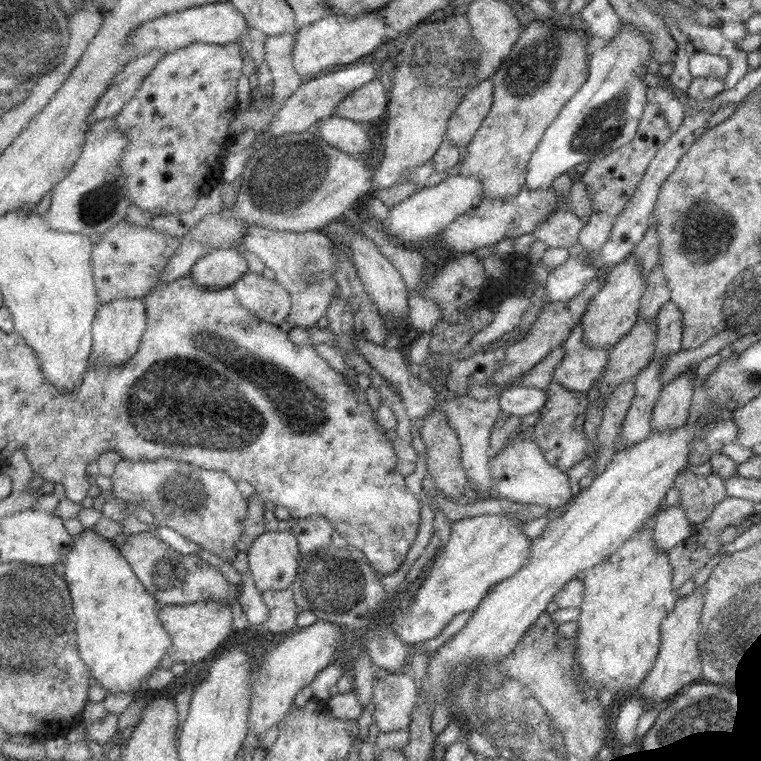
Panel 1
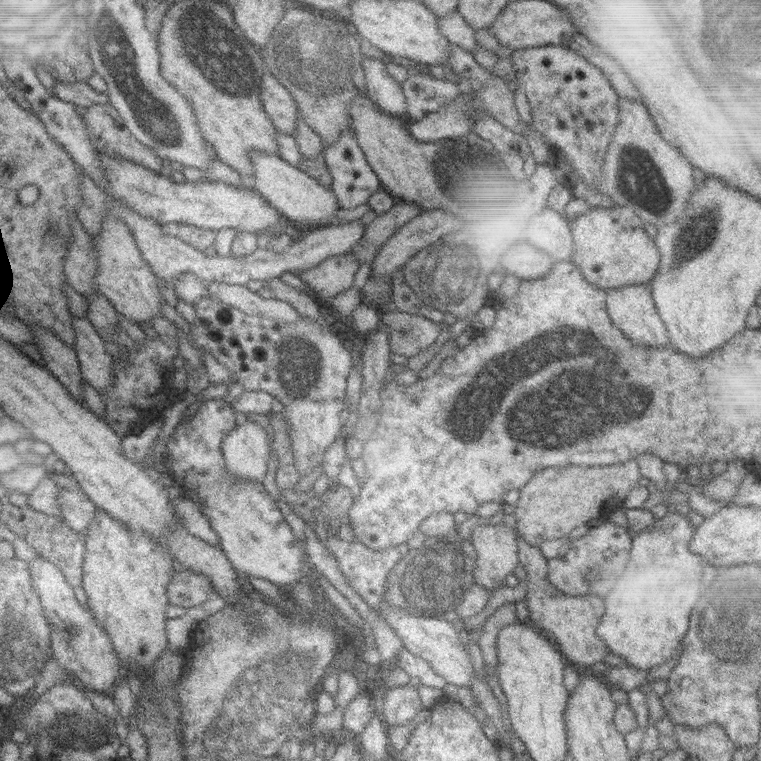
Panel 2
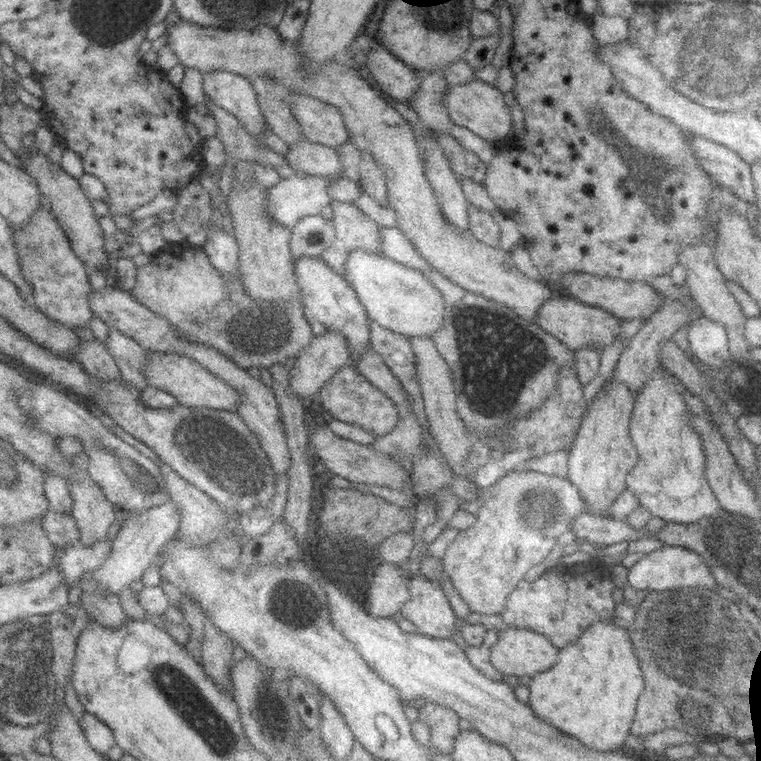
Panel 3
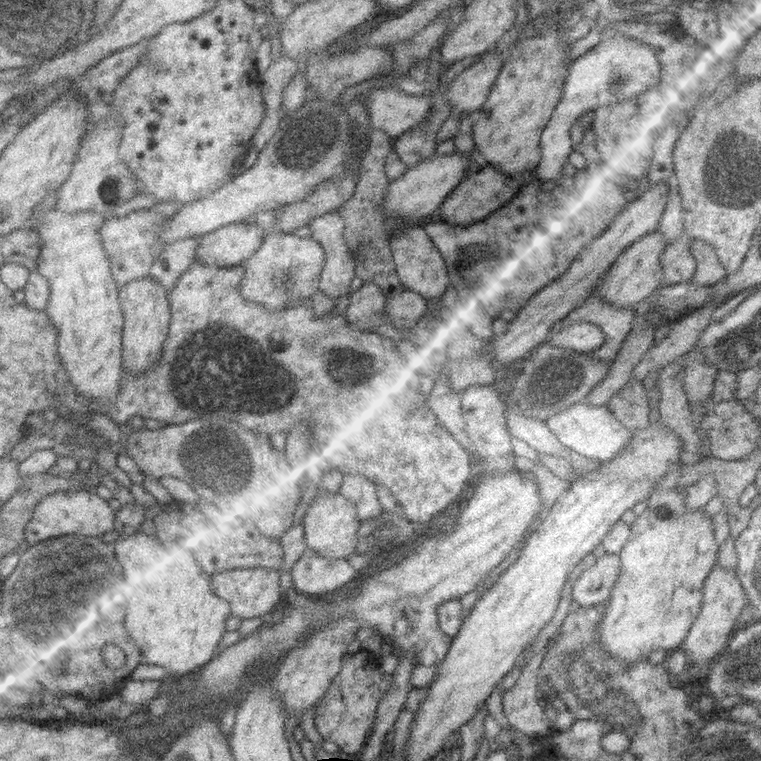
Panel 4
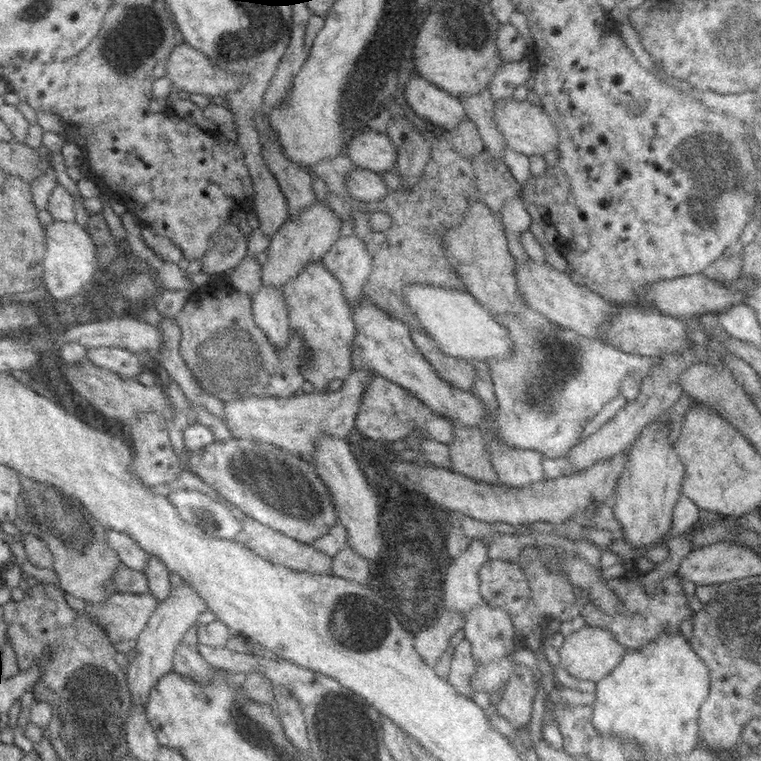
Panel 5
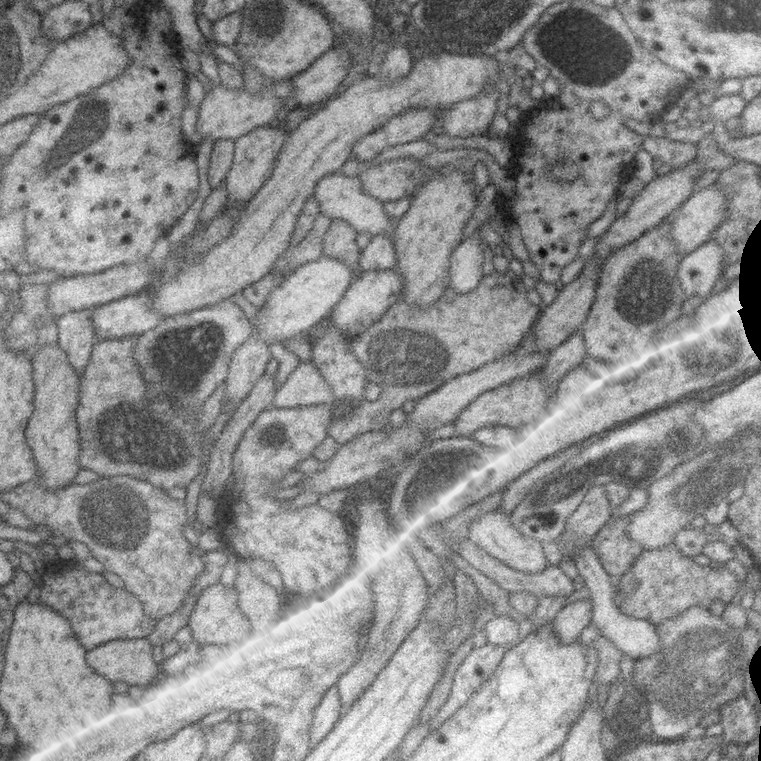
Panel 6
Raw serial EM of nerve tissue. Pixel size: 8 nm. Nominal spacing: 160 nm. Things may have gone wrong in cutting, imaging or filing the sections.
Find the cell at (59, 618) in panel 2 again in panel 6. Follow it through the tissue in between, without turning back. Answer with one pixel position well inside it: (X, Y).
(583, 757)

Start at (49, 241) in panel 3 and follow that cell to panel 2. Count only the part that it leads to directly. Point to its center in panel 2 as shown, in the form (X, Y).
(5, 147)

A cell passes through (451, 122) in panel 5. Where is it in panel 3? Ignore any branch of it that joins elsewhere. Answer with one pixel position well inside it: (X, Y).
(397, 81)

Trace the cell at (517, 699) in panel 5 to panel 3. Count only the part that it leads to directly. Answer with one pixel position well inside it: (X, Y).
(444, 724)

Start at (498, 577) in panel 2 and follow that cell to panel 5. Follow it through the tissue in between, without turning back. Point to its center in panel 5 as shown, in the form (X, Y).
(488, 628)

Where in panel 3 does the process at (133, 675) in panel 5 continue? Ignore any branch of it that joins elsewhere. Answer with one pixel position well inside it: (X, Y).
(139, 542)

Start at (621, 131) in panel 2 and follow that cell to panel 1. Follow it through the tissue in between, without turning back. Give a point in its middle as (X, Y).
(93, 199)

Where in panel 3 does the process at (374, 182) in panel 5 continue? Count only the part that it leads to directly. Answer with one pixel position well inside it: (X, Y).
(315, 159)

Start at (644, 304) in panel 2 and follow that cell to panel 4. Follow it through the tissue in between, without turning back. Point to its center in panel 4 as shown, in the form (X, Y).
(146, 307)

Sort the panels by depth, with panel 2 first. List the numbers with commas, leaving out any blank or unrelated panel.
2, 1, 4, 6, 3, 5

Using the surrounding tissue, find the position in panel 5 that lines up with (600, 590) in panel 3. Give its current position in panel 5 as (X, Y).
(660, 585)

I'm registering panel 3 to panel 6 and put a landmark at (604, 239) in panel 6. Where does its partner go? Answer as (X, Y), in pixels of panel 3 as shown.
(74, 196)

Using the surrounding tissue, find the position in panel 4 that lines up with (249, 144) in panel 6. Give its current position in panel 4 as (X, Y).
(314, 71)

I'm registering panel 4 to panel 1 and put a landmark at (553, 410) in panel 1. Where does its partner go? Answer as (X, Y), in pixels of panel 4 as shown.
(593, 354)

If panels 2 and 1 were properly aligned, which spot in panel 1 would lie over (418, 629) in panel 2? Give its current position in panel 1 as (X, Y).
(342, 629)

